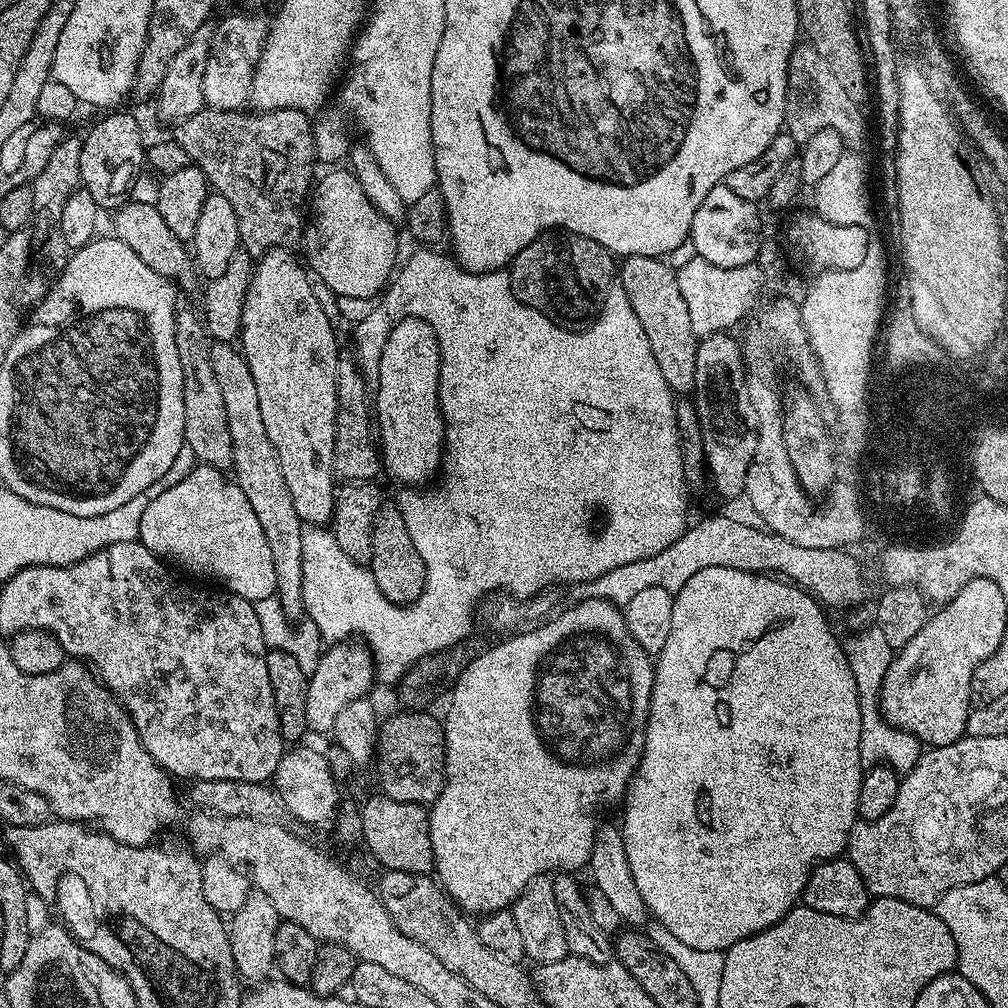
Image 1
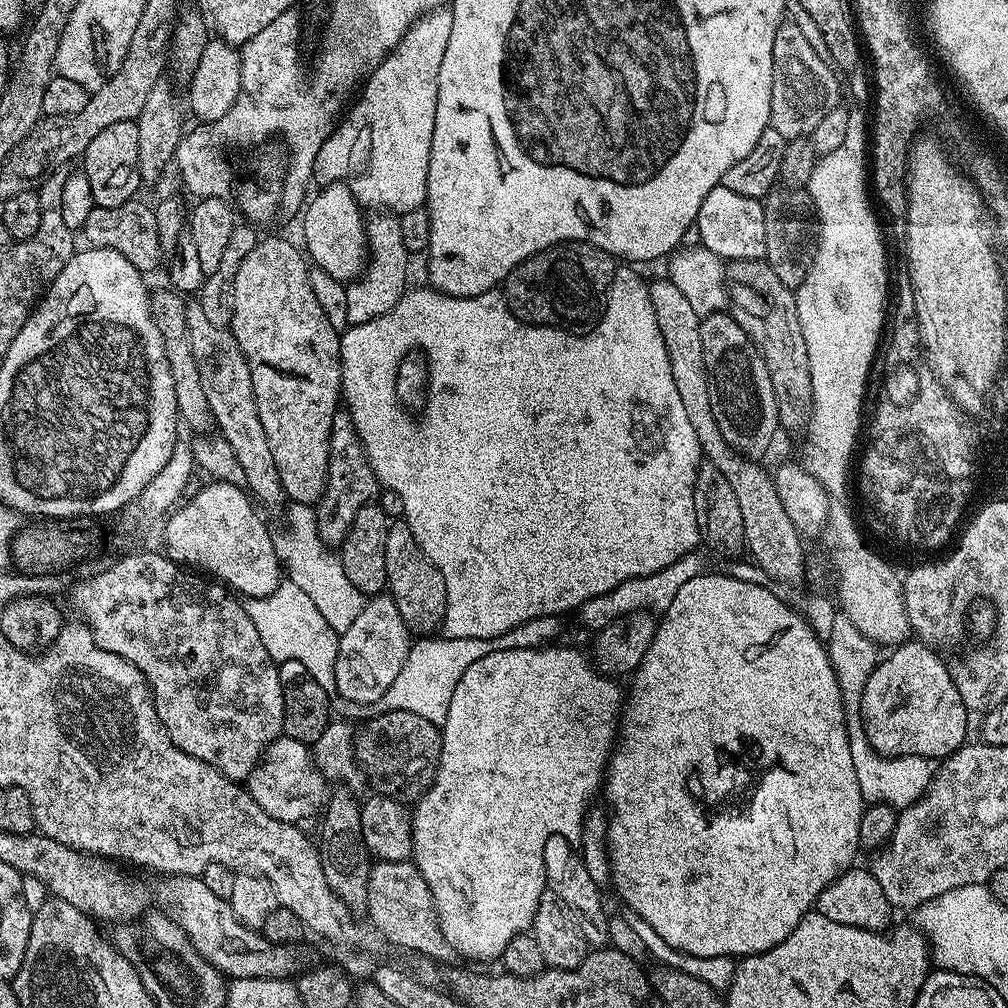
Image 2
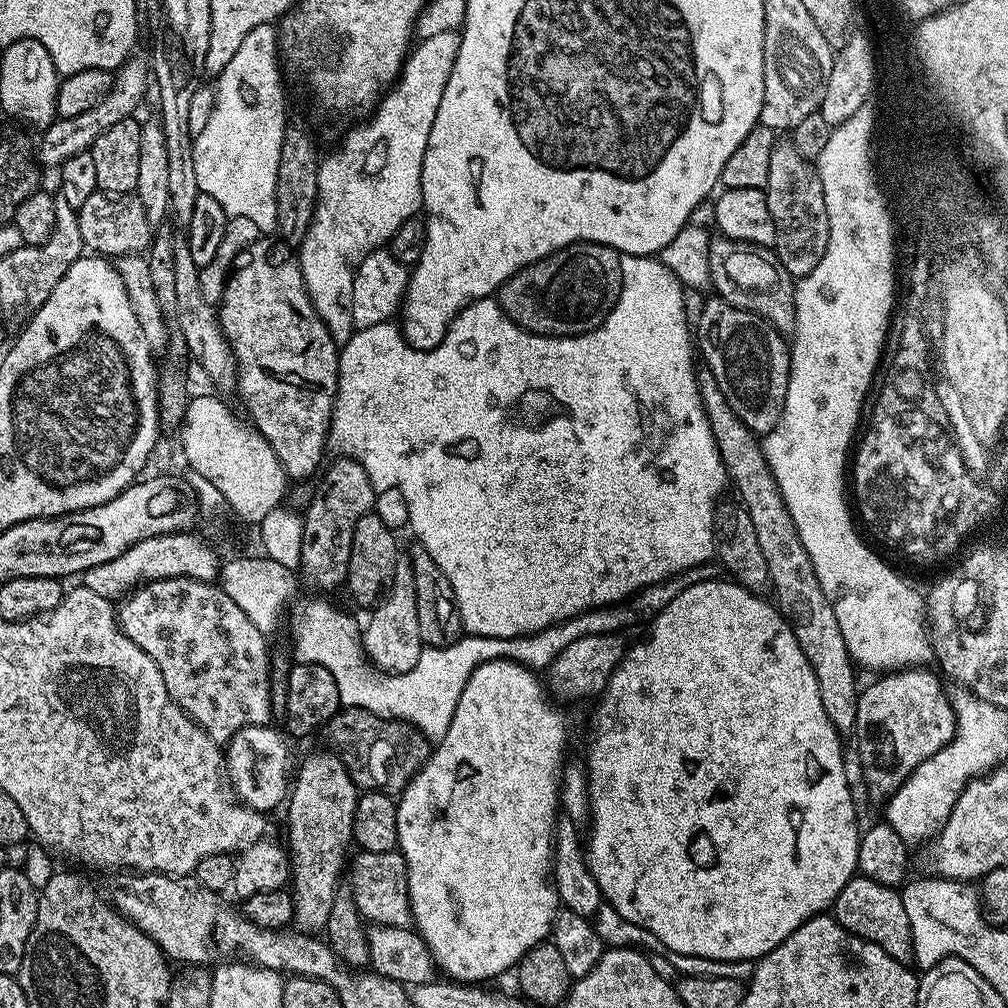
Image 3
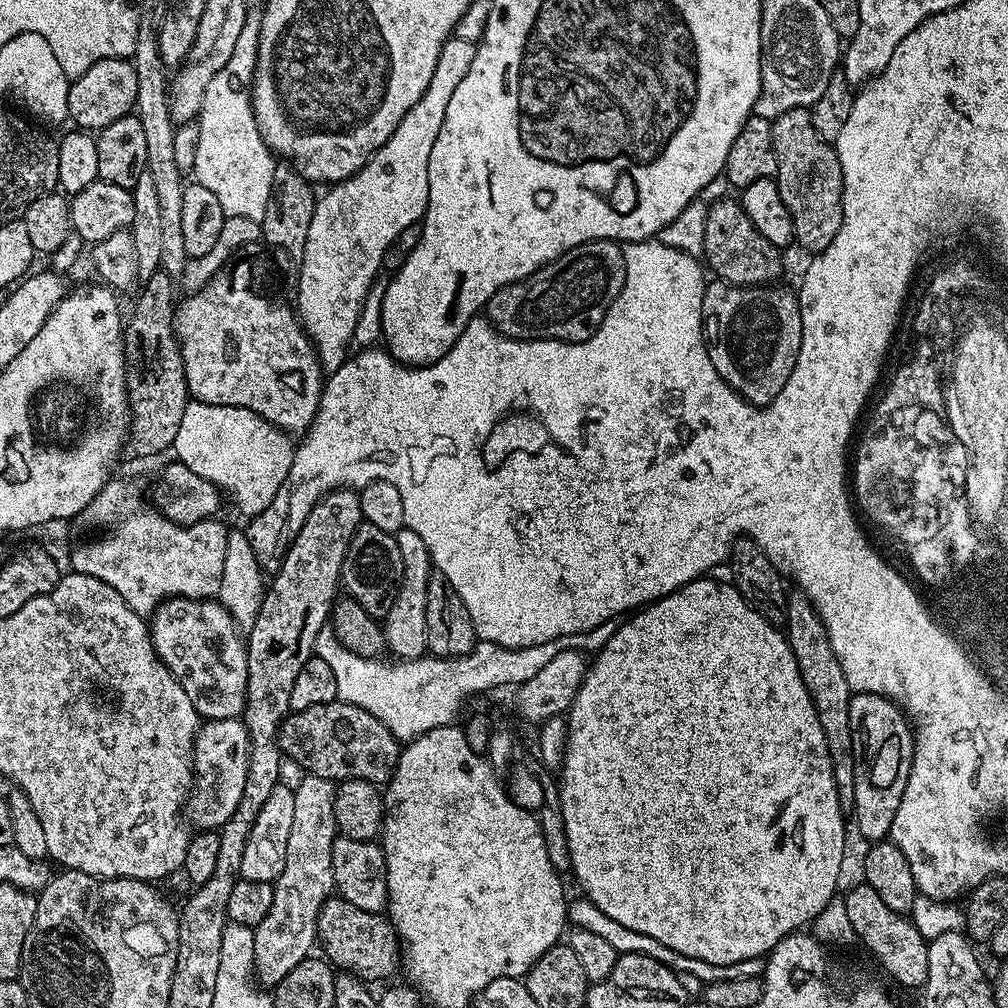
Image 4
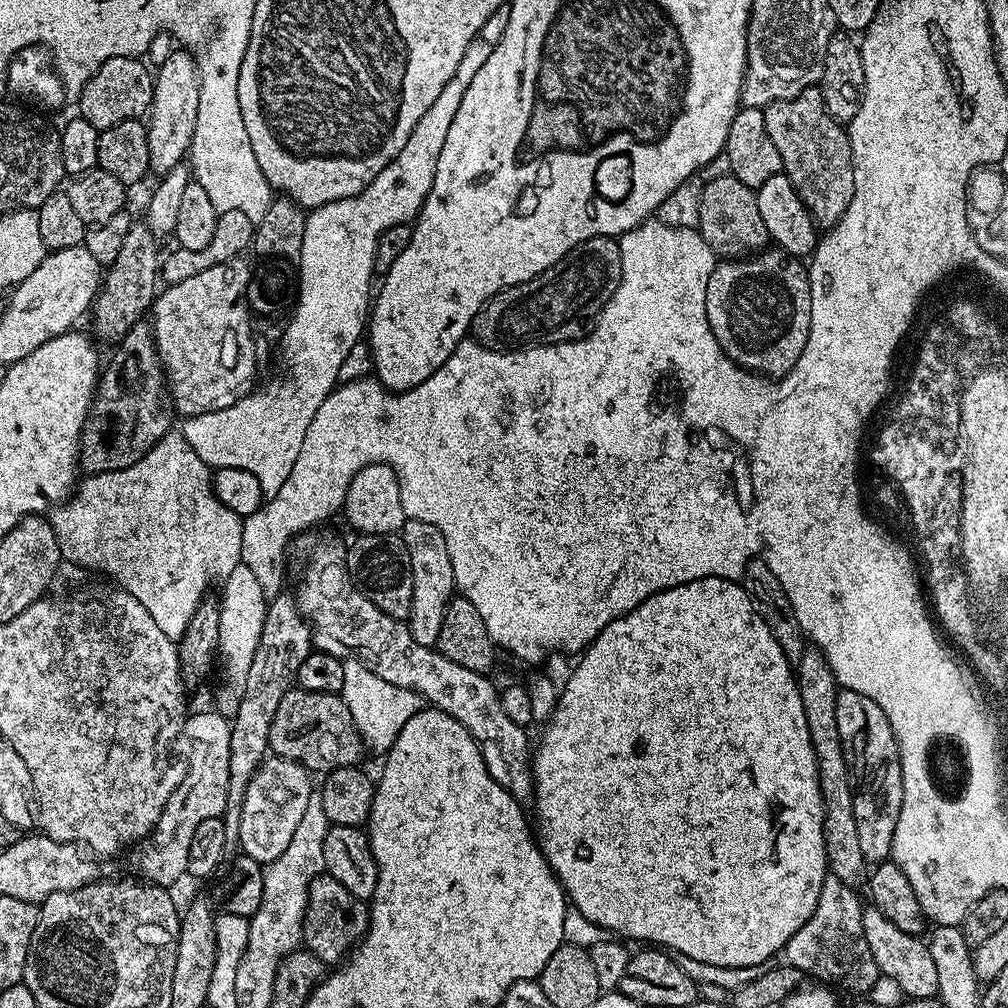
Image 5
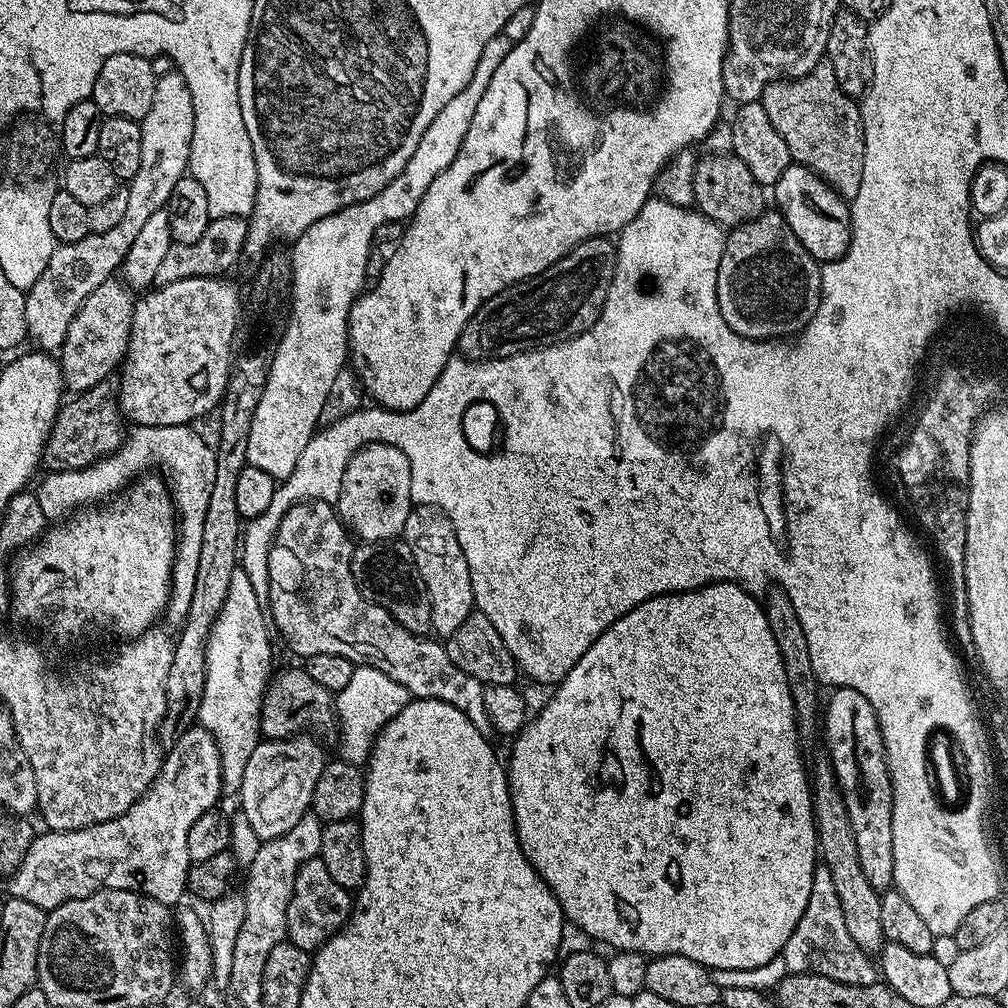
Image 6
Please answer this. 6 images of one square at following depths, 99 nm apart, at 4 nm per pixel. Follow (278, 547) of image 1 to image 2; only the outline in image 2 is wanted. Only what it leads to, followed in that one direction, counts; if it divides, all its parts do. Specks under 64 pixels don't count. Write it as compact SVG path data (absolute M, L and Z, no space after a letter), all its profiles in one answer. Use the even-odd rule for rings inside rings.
M199 302L185 303L184 310L190 350L194 350L194 362L198 365L202 391L206 393L212 420L220 427L219 435L229 443L230 450L237 458L244 474L243 483L251 495L257 501L265 500L266 503L272 504L276 499L281 499L282 489L274 454L270 454L270 442L266 442L266 430L262 430L262 418L258 418L250 366L234 338L231 327L214 326L214 322L206 319L206 313L202 311Z

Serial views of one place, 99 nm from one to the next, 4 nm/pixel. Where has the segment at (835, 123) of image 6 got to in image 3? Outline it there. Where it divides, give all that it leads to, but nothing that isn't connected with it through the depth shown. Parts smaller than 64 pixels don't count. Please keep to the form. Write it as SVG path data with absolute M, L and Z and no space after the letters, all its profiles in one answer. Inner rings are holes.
M778 142L770 154L770 178L764 187L770 218L774 218L776 257L786 266L788 273L799 278L810 274L830 242L830 218L826 214L826 198L820 175L813 161L806 159L791 142Z

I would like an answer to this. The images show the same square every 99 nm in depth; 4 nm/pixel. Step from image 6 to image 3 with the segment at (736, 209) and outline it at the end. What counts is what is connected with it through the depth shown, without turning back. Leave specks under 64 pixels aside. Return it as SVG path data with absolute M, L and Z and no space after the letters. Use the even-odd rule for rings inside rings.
M717 235L710 239L710 278L711 287L716 288L715 295L727 304L762 317L781 334L795 330L796 284L772 248Z

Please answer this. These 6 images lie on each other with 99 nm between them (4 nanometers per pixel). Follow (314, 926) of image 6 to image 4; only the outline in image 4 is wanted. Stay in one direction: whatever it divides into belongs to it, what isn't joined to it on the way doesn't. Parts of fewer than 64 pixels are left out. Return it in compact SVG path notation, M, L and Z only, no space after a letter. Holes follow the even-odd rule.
M333 894L322 906L318 914L316 939L323 959L332 965L333 969L342 972L352 972L358 979L365 982L372 980L388 980L402 964L402 945L391 920L387 915L362 910L353 906L339 896Z

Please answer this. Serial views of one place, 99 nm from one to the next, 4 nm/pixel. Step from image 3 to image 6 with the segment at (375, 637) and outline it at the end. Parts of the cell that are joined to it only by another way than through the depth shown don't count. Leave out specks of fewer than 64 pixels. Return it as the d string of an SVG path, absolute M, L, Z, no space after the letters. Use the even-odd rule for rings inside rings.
M416 506L406 518L402 540L412 547L418 574L422 574L422 582L426 582L432 607L432 632L437 637L446 638L454 634L462 622L466 622L476 602L470 582L470 568L466 566L466 554L462 554L462 546L458 546L454 526L437 508Z

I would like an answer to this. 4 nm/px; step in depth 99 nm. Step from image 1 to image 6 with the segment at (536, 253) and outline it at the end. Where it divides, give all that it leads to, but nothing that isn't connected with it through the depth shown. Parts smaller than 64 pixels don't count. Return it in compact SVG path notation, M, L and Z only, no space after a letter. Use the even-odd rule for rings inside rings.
M591 236L588 240L583 240L578 246L574 246L566 255L558 262L554 262L546 270L542 270L537 276L531 276L525 280L520 280L516 284L504 288L494 298L490 298L479 308L470 318L470 322L466 322L466 326L460 335L458 352L465 360L507 360L514 358L519 352L533 352L535 348L545 348L551 344L557 344L563 340L569 340L575 336L580 336L590 326L594 326L594 322L600 317L600 312L604 308L604 303L608 297L610 286L614 282L614 274L616 273L616 244L611 241L608 236Z

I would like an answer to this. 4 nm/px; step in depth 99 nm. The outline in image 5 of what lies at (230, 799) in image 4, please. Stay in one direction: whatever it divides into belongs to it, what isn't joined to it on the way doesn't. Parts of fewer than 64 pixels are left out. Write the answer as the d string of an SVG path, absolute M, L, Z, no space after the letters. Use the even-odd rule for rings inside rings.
M215 710L209 712L196 712L185 719L179 732L176 733L174 752L177 757L184 759L184 764L188 769L183 769L179 777L174 794L166 802L158 822L153 826L149 836L144 837L139 844L135 845L132 856L132 868L141 881L149 884L159 884L162 888L171 889L172 884L176 884L180 879L185 879L188 867L186 858L190 858L190 842L194 839L194 830L198 830L201 822L206 822L206 818L217 813L223 814L226 810L226 798L228 797L228 787L230 786L230 730L232 725L229 717L221 716Z

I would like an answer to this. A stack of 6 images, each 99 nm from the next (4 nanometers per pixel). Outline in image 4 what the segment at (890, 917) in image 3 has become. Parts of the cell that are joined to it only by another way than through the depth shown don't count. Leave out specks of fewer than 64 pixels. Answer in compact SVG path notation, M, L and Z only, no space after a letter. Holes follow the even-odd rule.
M859 882L842 896L846 915L854 922L857 941L865 944L876 955L876 960L904 988L923 989L926 974L930 974L928 941L913 926L911 919L903 912L890 910L882 897L867 882Z

